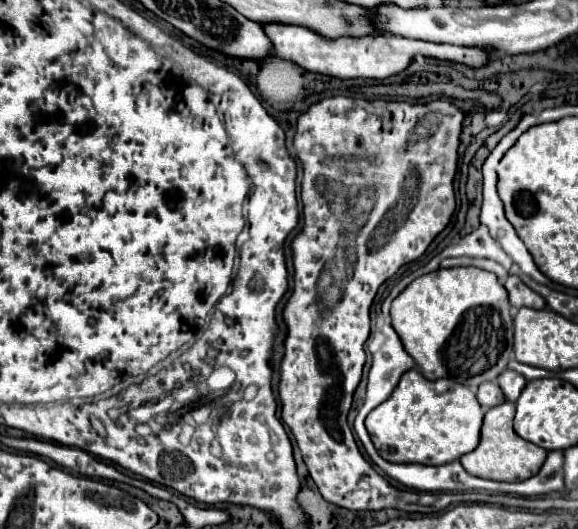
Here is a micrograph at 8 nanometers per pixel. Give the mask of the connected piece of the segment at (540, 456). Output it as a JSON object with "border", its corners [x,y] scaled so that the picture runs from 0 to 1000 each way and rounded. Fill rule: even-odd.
{"border":[[[872,758],[869,766],[858,766],[841,777],[830,841],[820,853],[796,864],[796,875],[813,898],[851,905],[851,909],[907,909],[917,898],[927,898],[927,890],[934,890],[945,868],[945,853],[893,822],[893,815],[886,811],[889,781],[893,781],[893,769],[882,758]]]}

